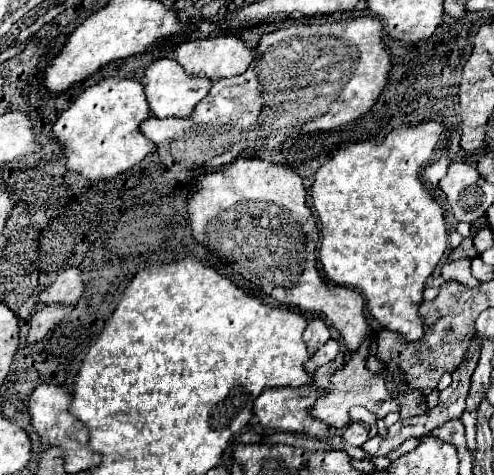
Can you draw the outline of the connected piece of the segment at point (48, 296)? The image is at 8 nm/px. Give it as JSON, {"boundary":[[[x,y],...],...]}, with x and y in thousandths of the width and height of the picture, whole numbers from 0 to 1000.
{"boundary":[[[146,562],[121,575],[113,592],[77,621],[77,634],[89,642],[150,642],[162,629],[166,608],[170,600],[162,587],[162,566]]]}

